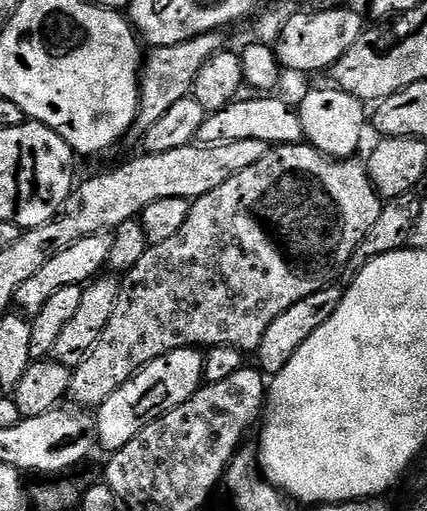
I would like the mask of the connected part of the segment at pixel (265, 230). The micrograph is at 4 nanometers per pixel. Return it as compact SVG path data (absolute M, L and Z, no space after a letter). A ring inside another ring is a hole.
M305 142L271 147L264 154L264 158L260 158L260 162L248 166L248 170L240 170L240 174L228 178L228 182L224 182L224 186L216 186L216 190L208 190L208 194L193 201L188 214L188 222L184 222L184 226L180 226L180 230L176 230L176 234L172 234L172 238L164 238L164 242L151 244L150 249L144 254L144 258L140 258L140 262L136 262L136 266L132 266L132 270L121 277L116 298L116 310L112 310L112 318L108 318L108 326L104 326L104 334L100 334L100 342L96 342L96 346L92 346L92 350L84 358L84 362L80 362L80 366L76 366L72 370L69 399L75 405L87 410L97 409L99 404L104 403L112 394L116 394L116 390L120 390L120 386L124 386L124 382L128 382L139 370L148 366L148 362L152 362L172 350L198 348L199 346L215 348L223 344L224 346L236 346L244 354L257 353L260 338L264 338L264 330L268 330L268 326L272 326L275 318L280 318L280 314L284 314L284 310L288 310L288 306L296 306L296 302L300 302L300 298L308 298L308 294L316 294L316 290L335 283L334 275L345 269L348 258L352 258L352 250L356 250L356 246L364 238L364 234L368 234L368 230L372 230L376 218L380 218L383 203L382 197L378 195L378 191L375 190L374 184L370 180L365 163L361 159L326 156Z

